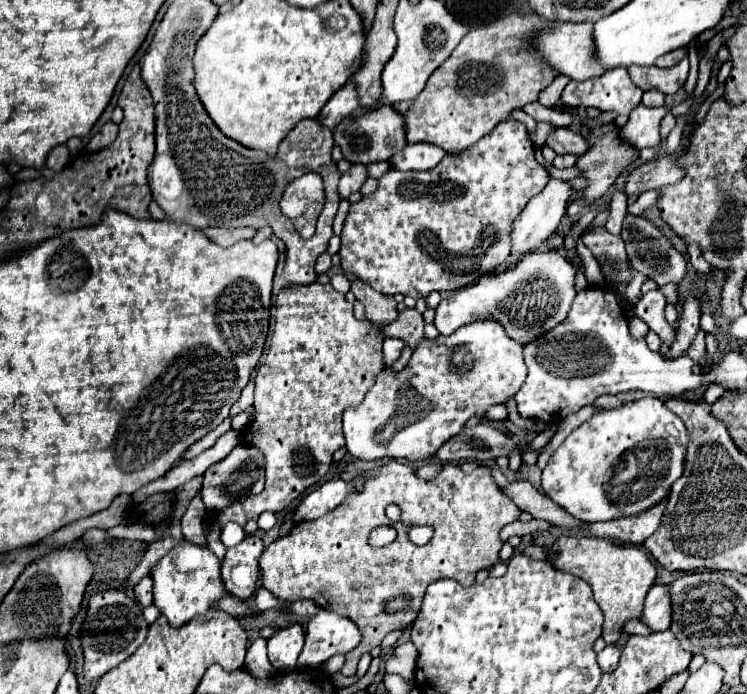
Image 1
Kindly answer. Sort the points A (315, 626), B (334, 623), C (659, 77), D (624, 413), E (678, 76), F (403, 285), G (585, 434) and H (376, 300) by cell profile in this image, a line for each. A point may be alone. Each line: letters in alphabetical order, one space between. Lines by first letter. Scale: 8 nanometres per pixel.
A B
C E
D G
F
H

